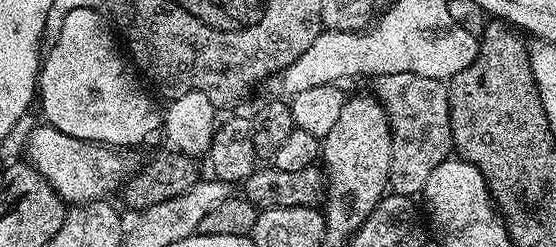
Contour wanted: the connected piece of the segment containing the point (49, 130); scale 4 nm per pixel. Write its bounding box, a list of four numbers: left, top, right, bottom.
[25,123,137,206]

